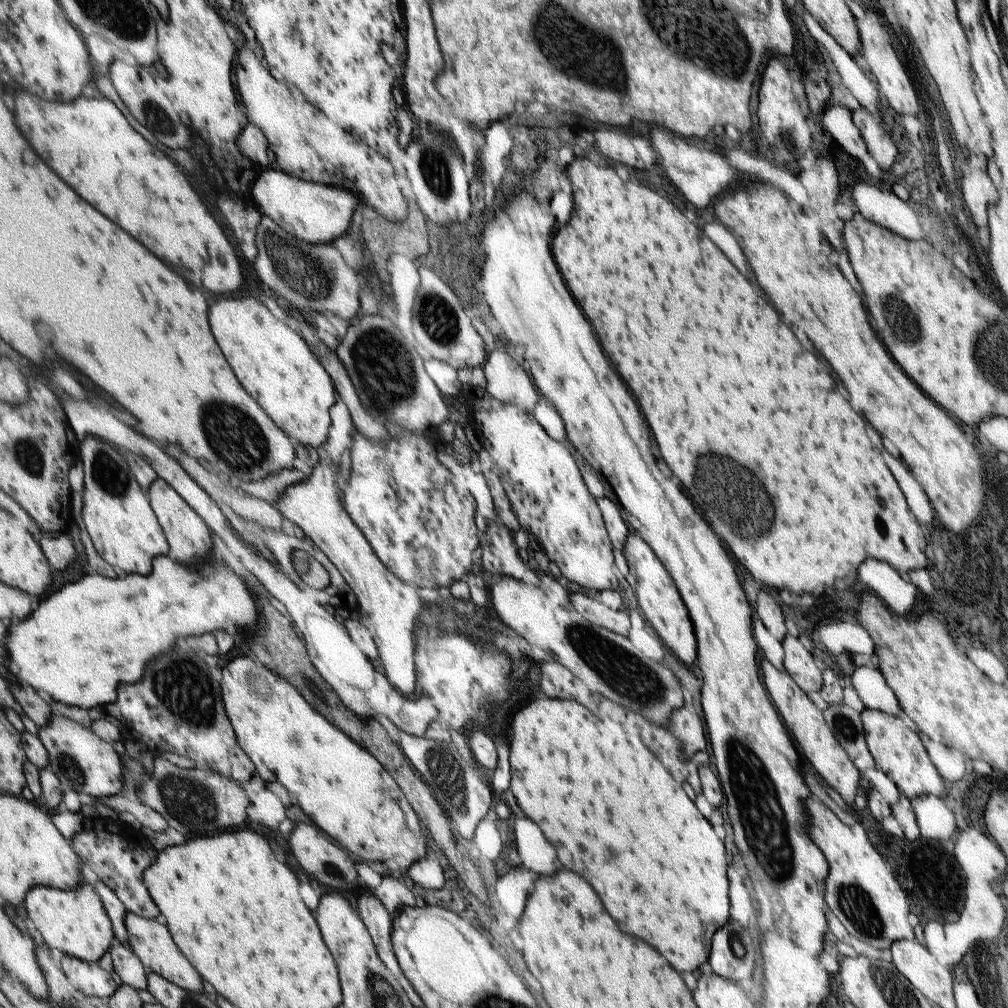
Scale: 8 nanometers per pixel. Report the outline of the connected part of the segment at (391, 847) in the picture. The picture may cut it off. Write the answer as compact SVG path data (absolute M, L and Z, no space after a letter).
M238 658L238 660L234 660L232 664L228 664L228 666L224 668L222 684L225 693L225 703L229 708L234 728L238 730L238 736L241 736L242 746L246 747L246 752L250 752L250 756L254 756L254 762L256 762L254 764L258 764L258 772L260 772L261 769L263 772L266 772L265 770L269 768L276 777L275 782L281 783L285 789L290 790L292 796L298 798L298 802L302 804L302 808L304 808L310 816L314 816L314 820L318 822L318 826L322 826L336 842L340 842L344 848L348 848L348 850L352 851L352 855L355 856L357 860L365 862L378 860L378 862L390 863L392 866L406 872L417 860L427 856L426 844L424 844L422 838L420 838L420 830L422 830L422 828L420 828L421 818L416 816L416 809L410 804L407 796L398 786L397 781L386 772L385 767L377 757L372 756L365 748L362 748L357 741L352 742L353 738L346 736L337 725L330 722L330 720L328 720L317 708L314 708L314 705L310 704L310 701L306 700L302 692L300 692L289 680L276 674L263 662L262 664L258 664L258 662L254 662L252 658Z

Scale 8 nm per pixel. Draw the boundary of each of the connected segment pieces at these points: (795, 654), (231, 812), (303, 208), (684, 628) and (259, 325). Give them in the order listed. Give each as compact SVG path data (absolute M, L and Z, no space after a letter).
M788 633L781 642L785 650L783 665L786 672L800 685L801 689L810 694L820 692L822 688L822 672L818 670L812 654L806 647Z
M159 756L154 765L154 772L136 794L144 804L163 814L172 827L184 835L188 834L188 838L248 828L251 821L249 808L253 800L242 782L214 769L206 770L198 766L194 769L182 768Z
M277 166L261 172L254 184L254 202L265 217L270 217L282 224L290 234L312 244L332 244L336 238L348 234L358 210L356 194L348 190L342 192L342 188L334 186L326 190L326 184L298 180Z
M636 532L628 534L622 551L629 568L628 578L632 582L644 618L650 621L664 647L674 652L684 664L692 664L696 660L694 626L670 573L648 543Z
M236 298L230 300L220 300L212 308L212 328L214 334L218 336L218 342L222 344L230 364L234 364L234 370L238 376L242 376L242 382L246 384L248 392L270 412L282 430L289 433L289 437L297 445L307 445L319 450L328 446L333 427L333 408L338 402L336 383L327 371L327 368L320 362L319 358L310 350L308 342L294 332L286 322L283 322L258 298Z

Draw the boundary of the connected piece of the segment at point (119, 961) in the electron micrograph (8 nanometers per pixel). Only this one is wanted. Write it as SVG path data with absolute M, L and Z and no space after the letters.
M116 939L111 950L115 970L122 976L123 982L132 984L137 989L147 989L149 975L143 960L130 944Z

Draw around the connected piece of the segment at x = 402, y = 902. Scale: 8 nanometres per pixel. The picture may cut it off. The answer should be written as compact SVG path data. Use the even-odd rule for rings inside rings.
M385 876L381 878L380 885L375 890L375 895L382 901L386 910L394 916L398 914L404 906L414 906L415 897L409 883L402 878Z

